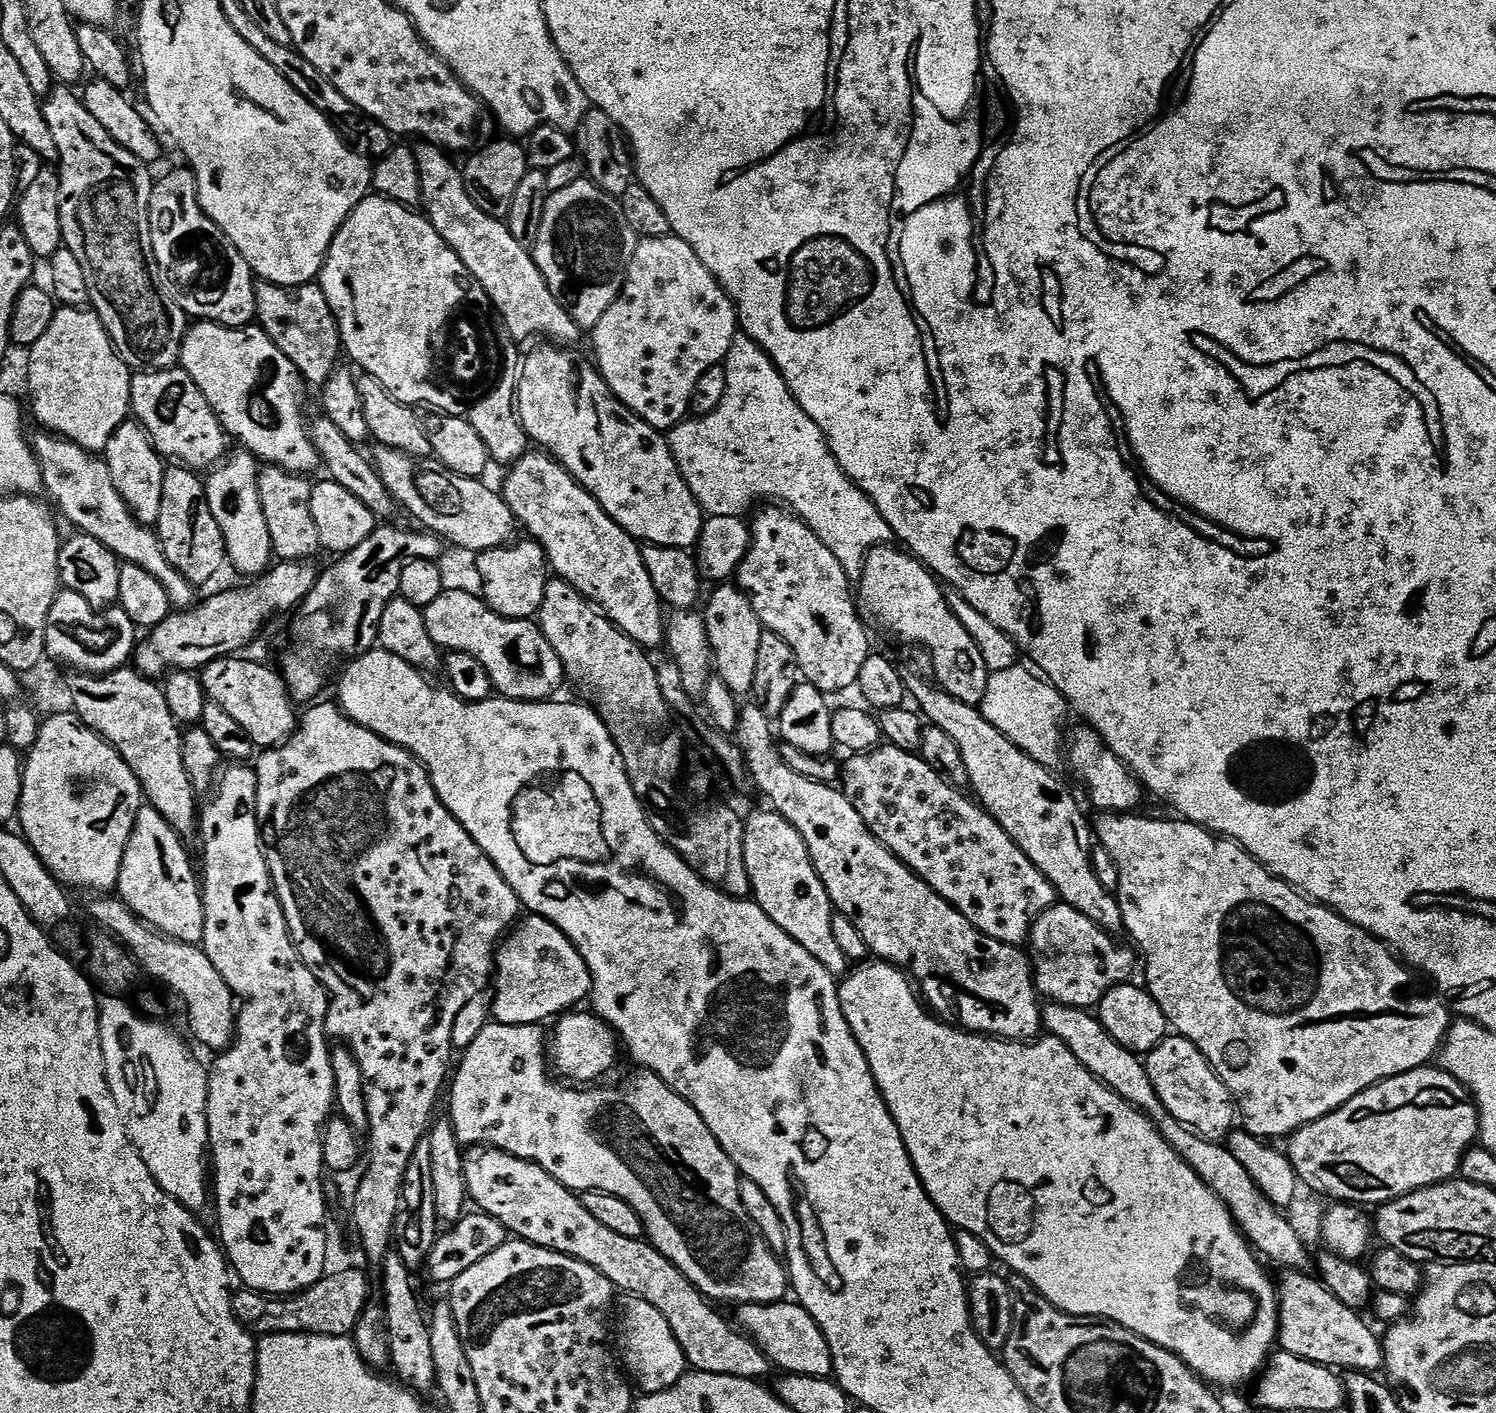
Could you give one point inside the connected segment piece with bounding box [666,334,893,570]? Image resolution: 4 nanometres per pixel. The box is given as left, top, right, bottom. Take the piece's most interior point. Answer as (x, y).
(758, 444)

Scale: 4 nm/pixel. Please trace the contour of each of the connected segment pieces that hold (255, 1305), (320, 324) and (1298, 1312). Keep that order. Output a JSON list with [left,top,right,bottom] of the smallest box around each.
[[232,1270,370,1336],[256,282,338,386],[1278,1284,1384,1374]]

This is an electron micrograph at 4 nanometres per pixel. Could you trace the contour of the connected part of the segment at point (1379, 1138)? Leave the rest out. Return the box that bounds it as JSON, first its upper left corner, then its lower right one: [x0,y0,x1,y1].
[1286,1066,1480,1206]

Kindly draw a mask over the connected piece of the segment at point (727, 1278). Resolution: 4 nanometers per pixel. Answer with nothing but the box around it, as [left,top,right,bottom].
[450,1022,790,1306]

